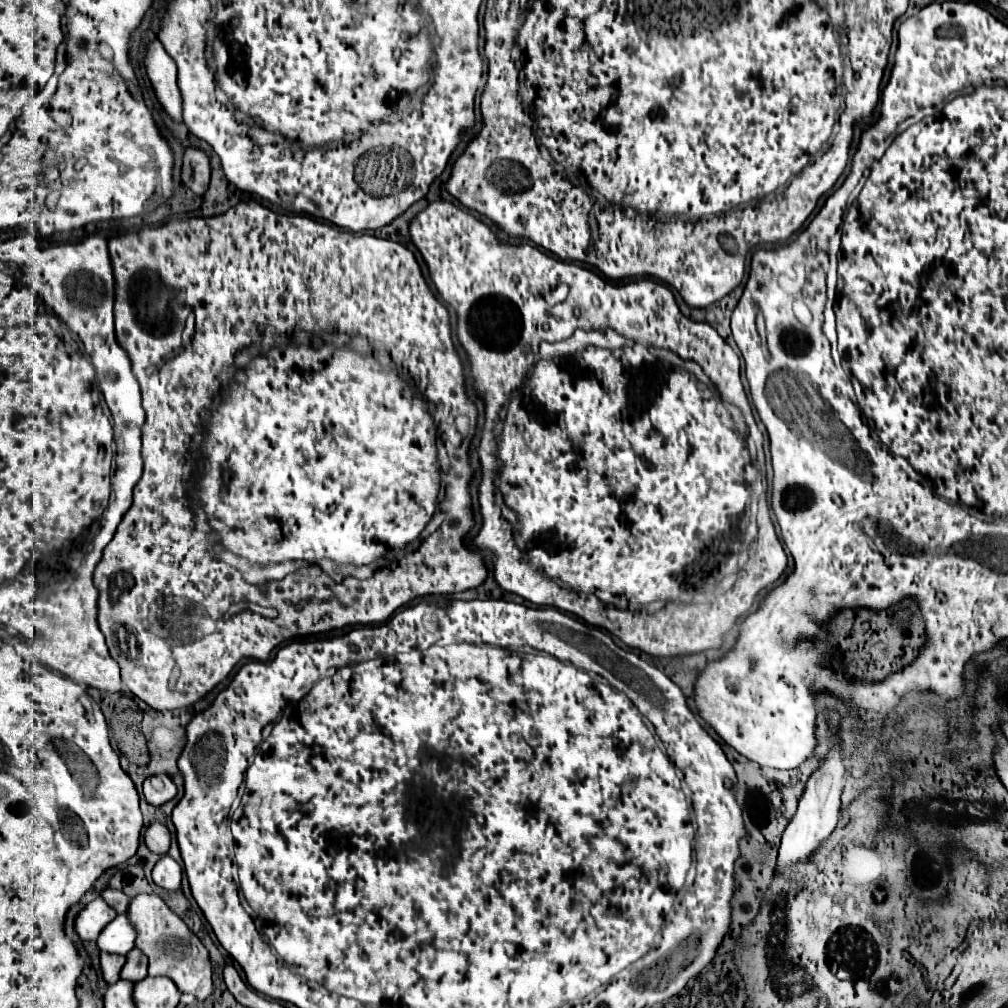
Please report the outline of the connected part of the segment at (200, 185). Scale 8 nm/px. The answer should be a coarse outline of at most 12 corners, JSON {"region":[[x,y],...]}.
{"region":[[187,147],[183,183],[203,195],[211,181],[205,151]]}

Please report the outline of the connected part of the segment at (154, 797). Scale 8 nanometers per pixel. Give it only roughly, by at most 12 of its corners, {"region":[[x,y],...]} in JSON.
{"region":[[151,775],[143,793],[151,805],[167,803],[177,789],[169,775]]}

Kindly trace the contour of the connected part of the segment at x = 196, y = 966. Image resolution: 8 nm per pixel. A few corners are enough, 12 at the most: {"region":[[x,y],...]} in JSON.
{"region":[[151,893],[127,917],[149,975],[207,999],[212,964],[199,937]]}

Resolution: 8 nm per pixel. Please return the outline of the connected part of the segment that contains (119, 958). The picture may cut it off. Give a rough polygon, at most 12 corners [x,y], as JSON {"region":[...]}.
{"region":[[101,953],[105,983],[119,981],[125,955]]}

